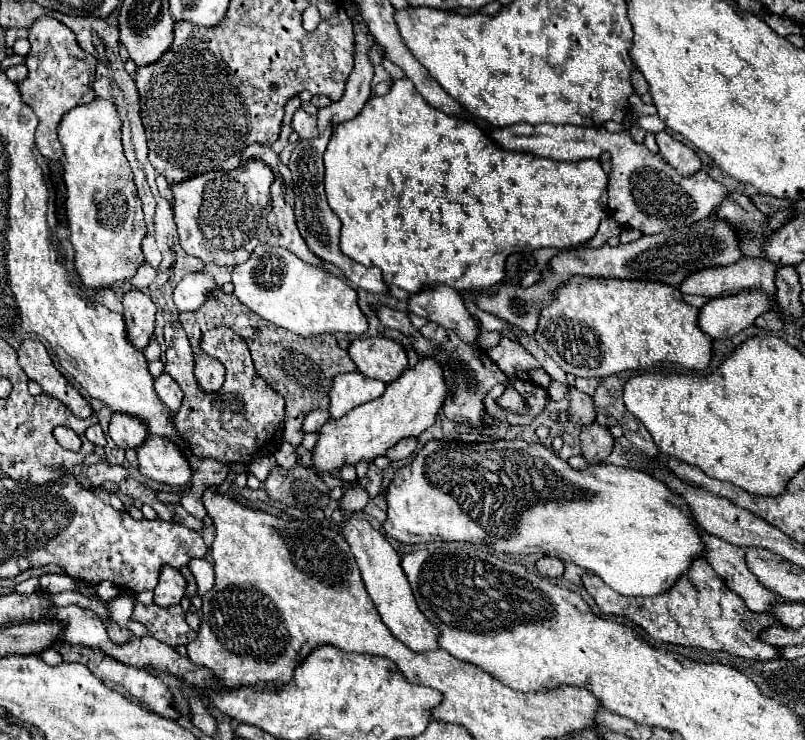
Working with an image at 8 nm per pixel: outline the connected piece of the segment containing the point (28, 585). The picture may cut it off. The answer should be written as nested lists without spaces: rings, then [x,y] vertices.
[[[33,577],[15,586],[15,592],[21,594],[31,594],[40,589],[39,578]]]

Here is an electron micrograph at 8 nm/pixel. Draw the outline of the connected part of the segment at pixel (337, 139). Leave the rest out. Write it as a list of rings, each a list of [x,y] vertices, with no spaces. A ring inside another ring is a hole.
[[[407,77],[393,81],[387,95],[371,97],[355,119],[343,121],[333,127],[333,135],[325,151],[325,193],[327,193],[329,207],[343,223],[341,251],[365,267],[371,267],[371,265],[379,267],[387,283],[393,283],[409,293],[415,293],[435,283],[445,283],[457,291],[491,287],[503,279],[505,259],[511,253],[525,251],[529,243],[531,243],[531,249],[579,247],[597,233],[601,219],[607,217],[607,173],[603,171],[597,159],[571,163],[571,161],[553,161],[553,159],[537,157],[537,155],[523,155],[521,151],[507,151],[499,147],[493,139],[487,139],[487,135],[473,121],[455,119],[431,107]]]

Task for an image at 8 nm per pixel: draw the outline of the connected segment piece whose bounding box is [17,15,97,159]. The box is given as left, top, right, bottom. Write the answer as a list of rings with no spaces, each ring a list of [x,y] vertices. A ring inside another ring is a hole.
[[[49,15],[39,17],[29,27],[27,39],[31,43],[31,51],[25,59],[29,75],[25,81],[17,85],[21,91],[21,99],[27,105],[31,105],[31,109],[39,117],[39,125],[35,133],[35,145],[39,153],[47,159],[61,159],[63,149],[57,139],[57,125],[67,111],[71,111],[77,105],[85,105],[93,101],[93,91],[89,91],[89,87],[93,85],[95,79],[97,59],[79,47],[75,33],[67,25],[59,23]]]

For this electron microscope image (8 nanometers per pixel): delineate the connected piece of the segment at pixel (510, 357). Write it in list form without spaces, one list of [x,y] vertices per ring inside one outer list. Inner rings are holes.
[[[503,335],[501,343],[489,351],[489,357],[501,367],[501,371],[509,379],[517,377],[517,371],[530,371],[541,367],[536,359],[533,359],[521,345],[511,341],[507,335]]]

